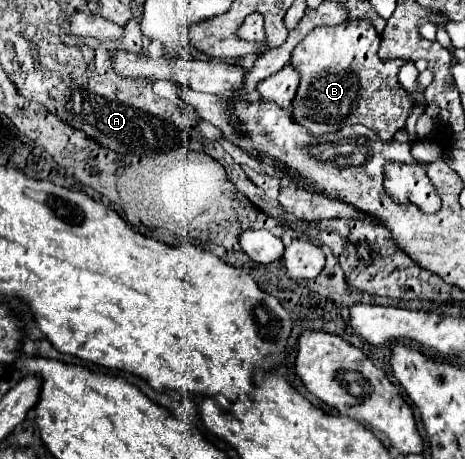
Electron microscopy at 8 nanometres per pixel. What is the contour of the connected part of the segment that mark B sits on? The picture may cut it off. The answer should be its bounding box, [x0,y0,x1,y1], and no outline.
[290,20,414,142]

